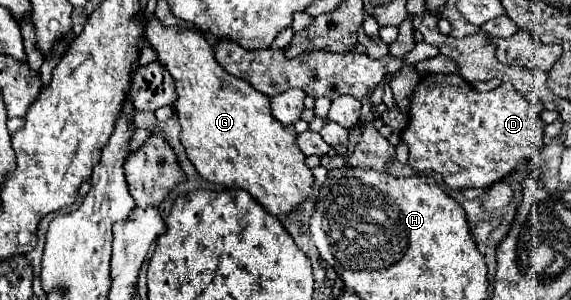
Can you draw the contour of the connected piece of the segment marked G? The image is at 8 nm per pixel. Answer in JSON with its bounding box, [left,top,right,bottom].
[146,17,314,219]

